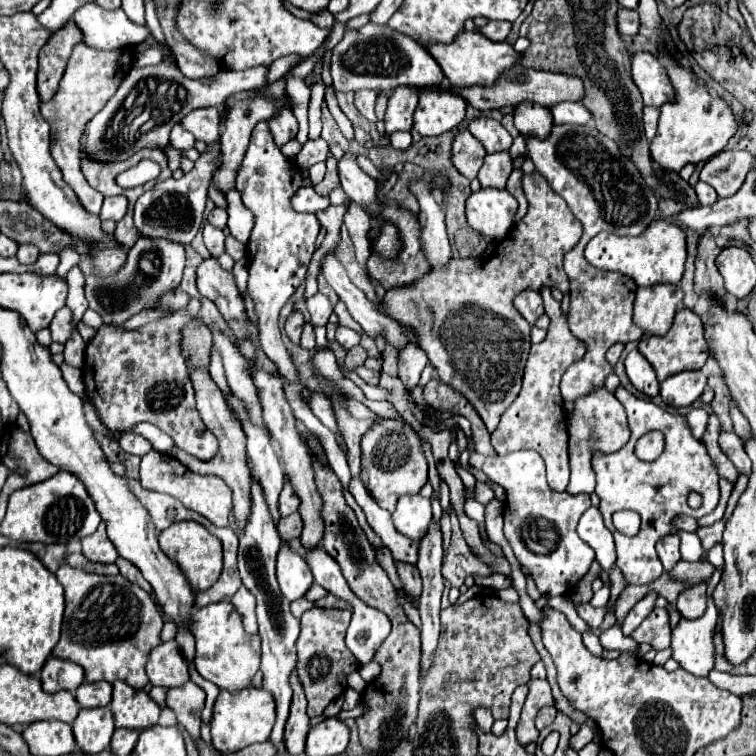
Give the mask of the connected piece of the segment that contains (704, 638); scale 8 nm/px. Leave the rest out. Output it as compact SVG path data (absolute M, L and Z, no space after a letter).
M716 544L706 555L706 559L716 566L716 572L710 578L707 584L706 595L708 597L708 607L704 612L704 616L696 618L696 620L686 620L682 618L678 622L678 626L672 630L672 658L680 662L680 666L688 672L692 672L694 676L706 676L712 666L714 666L714 644L712 644L712 634L714 634L714 626L716 626L716 606L712 597L713 591L721 579L721 569L724 564L723 545Z

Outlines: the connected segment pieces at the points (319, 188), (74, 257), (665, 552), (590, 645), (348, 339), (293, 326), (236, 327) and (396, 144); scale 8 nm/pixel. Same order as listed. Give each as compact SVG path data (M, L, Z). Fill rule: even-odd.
M328 156L328 160L326 160L326 166L328 166L328 172L326 172L324 180L322 180L320 184L316 184L316 186L314 186L316 194L324 194L324 196L328 196L328 194L330 194L334 188L340 188L338 160L336 160L336 158L332 158L332 156Z
M64 246L64 248L60 250L60 264L58 264L56 274L58 274L60 278L66 278L66 272L68 272L74 264L78 264L78 262L80 262L80 254L76 254L76 250L70 250L70 246Z
M668 534L664 538L660 538L660 542L656 542L656 550L658 556L664 564L664 570L674 568L674 564L680 560L680 538L676 534Z
M586 632L584 636L584 644L586 644L586 648L594 654L594 656L602 656L602 652L604 652L604 648L600 646L600 640L598 640L598 636L594 636L592 632Z
M340 326L338 328L338 332L336 332L336 340L348 350L348 348L352 348L352 346L356 346L356 344L360 344L360 334L356 334L354 330L350 330L350 328L344 328L344 326Z
M294 310L294 312L288 316L288 320L286 320L286 326L284 326L284 330L286 330L288 338L290 338L294 344L300 344L302 324L304 324L304 316L302 316L298 310Z
M210 256L198 266L196 284L198 284L198 292L204 298L210 298L212 302L216 302L222 316L230 322L230 326L238 338L236 346L240 348L240 352L246 358L252 360L254 358L254 346L248 340L248 334L244 328L244 304L242 304L242 298L236 290L234 276L228 274L226 270L222 270L218 260Z
M395 132L388 137L392 147L396 150L404 150L412 144L412 134L410 132Z

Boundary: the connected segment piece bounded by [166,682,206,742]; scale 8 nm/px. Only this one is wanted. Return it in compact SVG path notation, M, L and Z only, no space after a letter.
M186 682L180 688L168 690L168 700L166 700L168 708L176 712L178 722L190 732L194 742L200 740L200 726L202 726L200 710L204 710L204 700L206 700L204 690L194 682Z

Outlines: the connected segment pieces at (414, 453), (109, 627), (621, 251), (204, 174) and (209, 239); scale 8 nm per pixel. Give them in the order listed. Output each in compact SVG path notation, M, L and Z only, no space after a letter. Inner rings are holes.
M382 420L362 438L362 474L366 490L388 512L396 508L396 500L406 494L416 494L428 482L428 464L420 450L414 428L406 422Z
M66 560L60 564L56 580L64 586L66 610L62 636L52 654L80 664L86 672L86 682L124 680L132 688L144 688L148 684L144 670L148 654L162 642L160 632L164 626L152 598L122 576L90 574L68 566Z
M654 220L640 236L634 238L620 238L610 232L600 232L588 242L586 260L596 268L626 274L636 282L636 286L642 288L658 284L678 284L686 262L686 234L680 230L680 226L666 220Z
M216 140L196 160L194 168L188 174L184 174L180 180L168 178L164 182L158 182L152 190L144 192L138 198L138 202L134 206L134 224L136 224L136 228L142 236L168 238L168 240L174 240L174 242L180 242L180 244L192 242L192 238L202 228L204 208L206 208L206 198L208 198L208 186L210 186L212 174L216 170L212 166L212 162L218 158L218 152L220 152L220 146L218 146L218 140Z
M210 224L204 226L204 244L208 246L212 256L216 256L216 258L226 252L224 250L224 232L214 228L214 226L210 226Z

